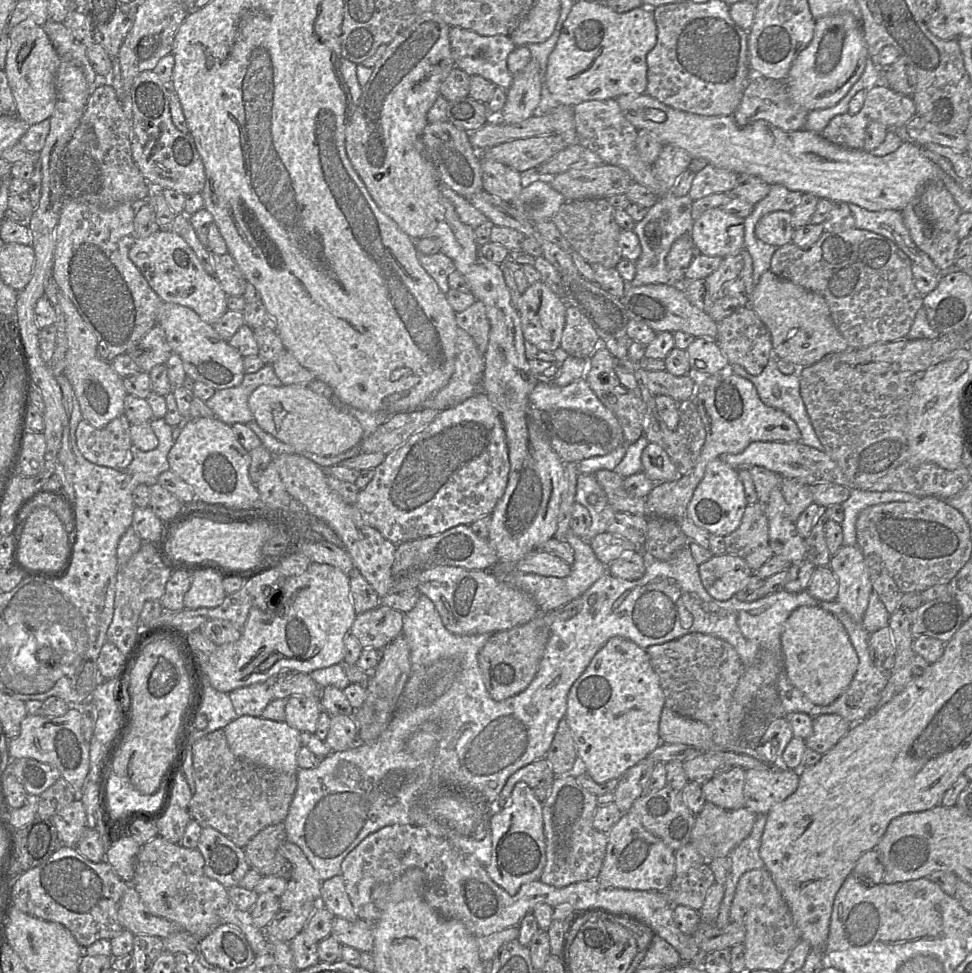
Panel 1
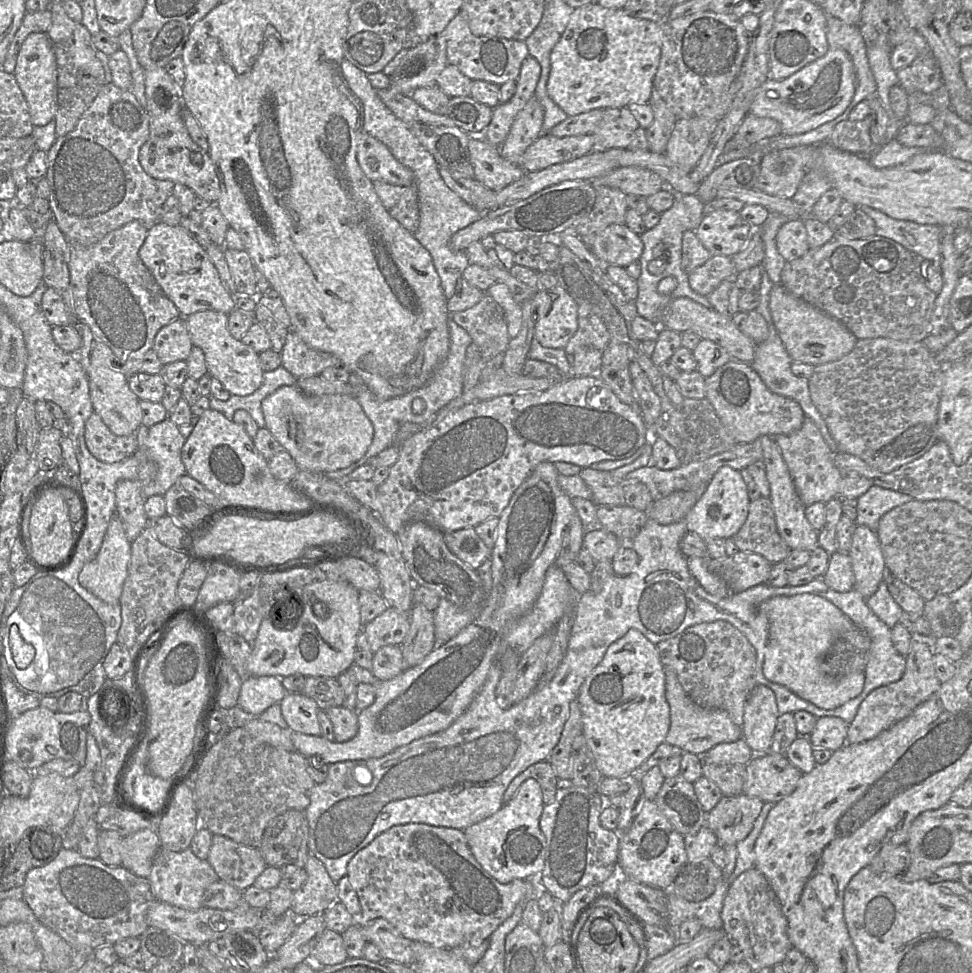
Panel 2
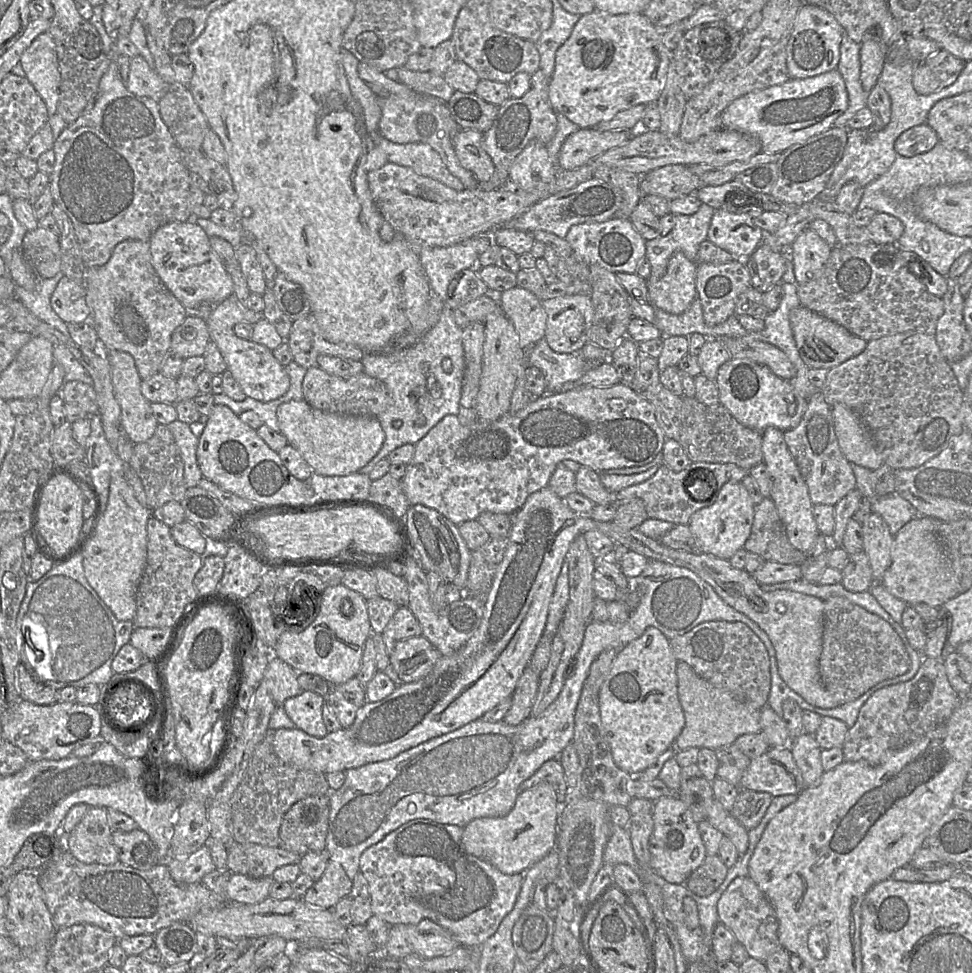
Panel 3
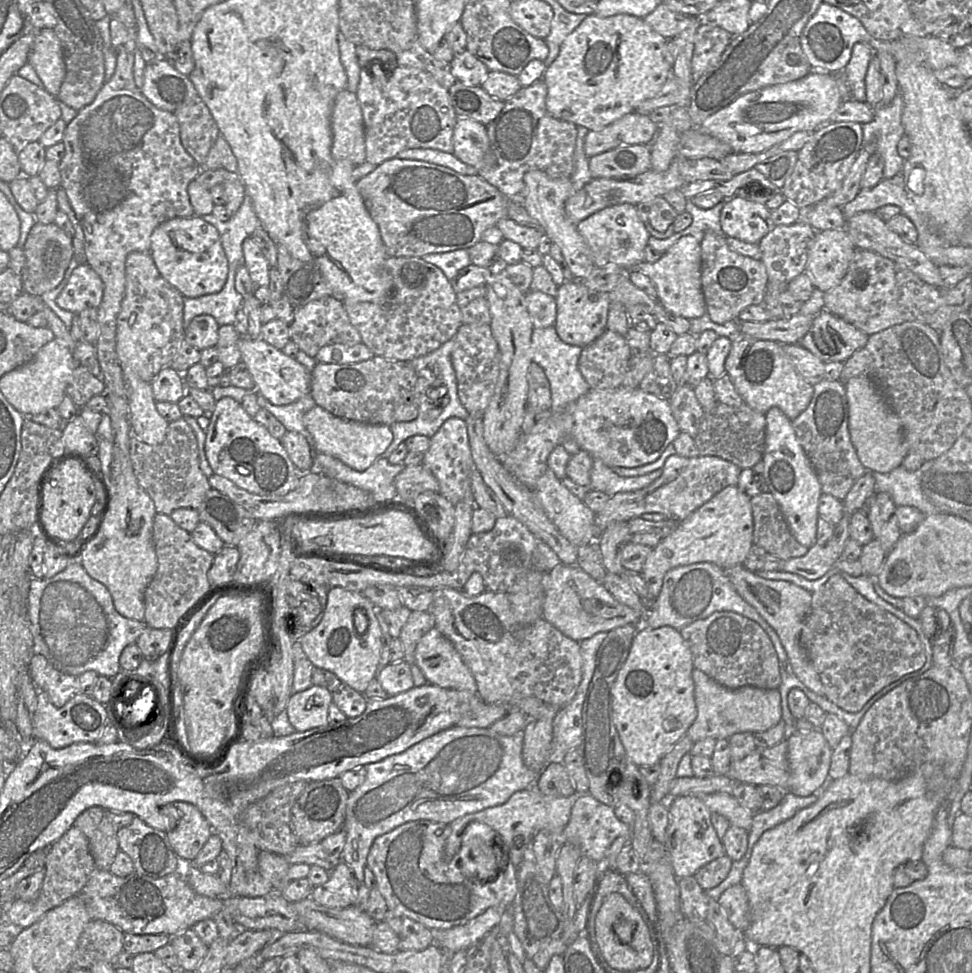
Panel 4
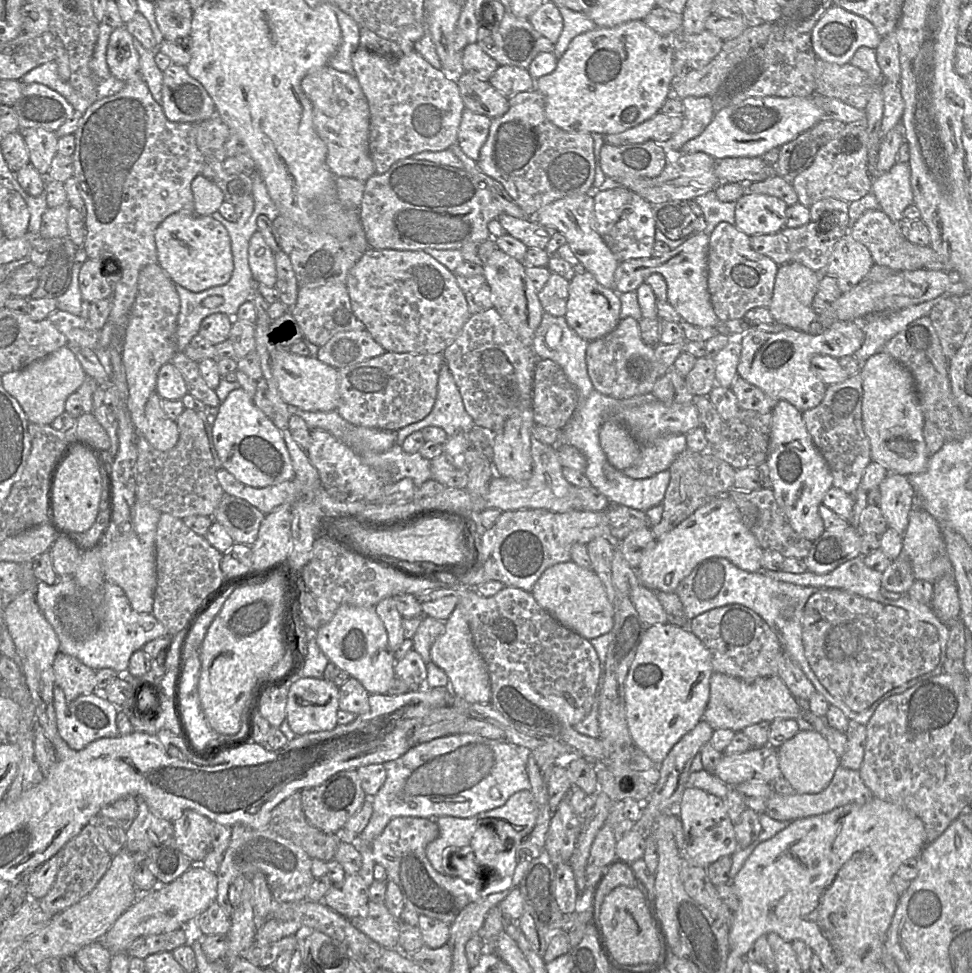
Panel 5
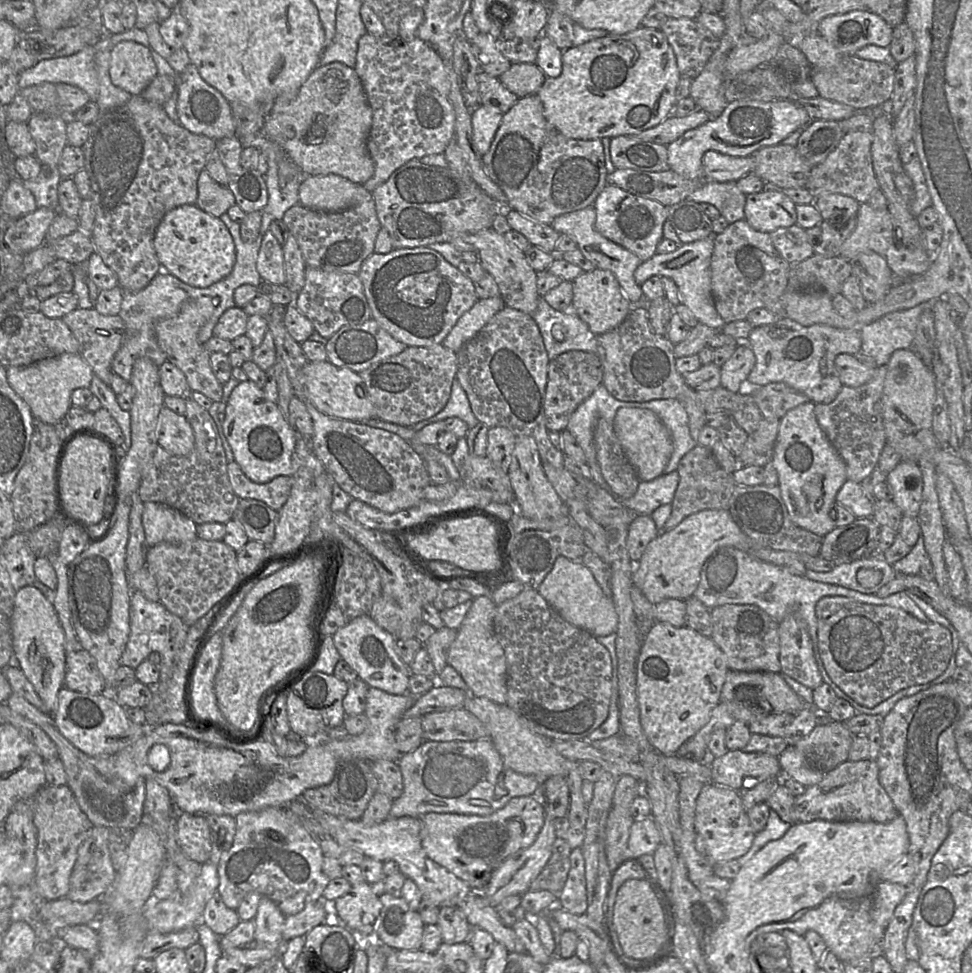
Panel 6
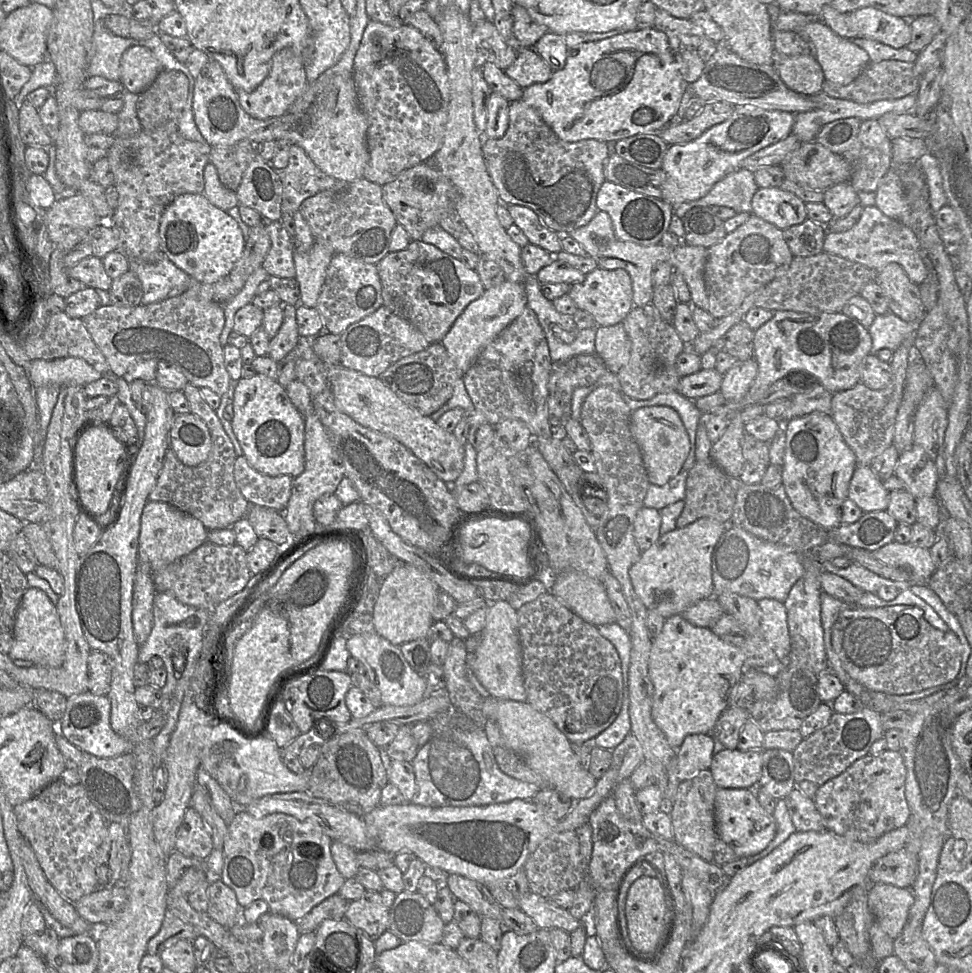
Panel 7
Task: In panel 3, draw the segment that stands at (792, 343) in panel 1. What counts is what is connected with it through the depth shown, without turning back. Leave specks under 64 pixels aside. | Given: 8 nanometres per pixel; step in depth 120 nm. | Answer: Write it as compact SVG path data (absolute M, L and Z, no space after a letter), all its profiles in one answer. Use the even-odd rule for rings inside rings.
M801 305L790 311L789 321L800 357L808 368L832 369L858 356L867 347L866 340Z

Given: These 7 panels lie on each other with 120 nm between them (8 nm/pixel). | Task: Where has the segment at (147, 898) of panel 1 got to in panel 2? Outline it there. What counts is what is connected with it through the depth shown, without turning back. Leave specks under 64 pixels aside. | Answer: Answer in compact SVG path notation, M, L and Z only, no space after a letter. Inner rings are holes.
M161 847L153 859L147 879L157 901L186 910L197 910L203 906L206 889L219 877L207 860L198 858L190 849L175 852Z

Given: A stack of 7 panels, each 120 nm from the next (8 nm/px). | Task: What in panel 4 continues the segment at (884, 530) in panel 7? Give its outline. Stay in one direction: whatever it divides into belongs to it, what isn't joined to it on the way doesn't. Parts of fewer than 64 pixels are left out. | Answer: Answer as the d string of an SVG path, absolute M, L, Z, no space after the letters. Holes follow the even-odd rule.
M815 543L804 556L781 560L779 569L808 580L816 580L824 576L837 562L826 556L824 545Z

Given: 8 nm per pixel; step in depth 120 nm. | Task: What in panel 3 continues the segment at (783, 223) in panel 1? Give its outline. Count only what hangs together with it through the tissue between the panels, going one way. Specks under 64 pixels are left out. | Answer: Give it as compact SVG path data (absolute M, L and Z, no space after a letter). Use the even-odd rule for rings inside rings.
M809 227L790 246L793 273L798 285L806 284L822 274L832 247Z

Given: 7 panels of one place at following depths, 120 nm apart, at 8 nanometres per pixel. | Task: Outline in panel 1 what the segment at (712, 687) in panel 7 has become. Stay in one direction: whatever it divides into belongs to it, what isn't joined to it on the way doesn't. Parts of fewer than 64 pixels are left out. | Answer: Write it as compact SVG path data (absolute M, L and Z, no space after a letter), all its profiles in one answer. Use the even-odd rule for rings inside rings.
M611 638L571 687L565 715L576 745L577 757L584 762L586 772L596 783L619 779L661 744L659 723L664 706L664 692L647 651L626 638Z

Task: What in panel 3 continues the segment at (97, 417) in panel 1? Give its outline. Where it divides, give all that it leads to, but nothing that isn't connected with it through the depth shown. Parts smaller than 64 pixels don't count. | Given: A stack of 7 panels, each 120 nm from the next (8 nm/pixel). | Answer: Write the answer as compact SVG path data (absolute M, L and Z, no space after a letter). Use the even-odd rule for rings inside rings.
M106 350L106 358L111 368L111 379L115 397L121 408L121 427L124 435L132 443L141 443L150 439L159 425L155 419L150 403L141 392L140 377L133 357L120 350Z

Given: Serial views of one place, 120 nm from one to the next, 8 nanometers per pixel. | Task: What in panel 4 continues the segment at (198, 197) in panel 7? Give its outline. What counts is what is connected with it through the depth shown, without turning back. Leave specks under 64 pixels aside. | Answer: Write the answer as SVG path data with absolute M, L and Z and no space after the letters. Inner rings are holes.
M175 217L159 224L152 232L150 254L160 274L183 297L196 298L219 292L228 276L228 259L218 230L201 217Z

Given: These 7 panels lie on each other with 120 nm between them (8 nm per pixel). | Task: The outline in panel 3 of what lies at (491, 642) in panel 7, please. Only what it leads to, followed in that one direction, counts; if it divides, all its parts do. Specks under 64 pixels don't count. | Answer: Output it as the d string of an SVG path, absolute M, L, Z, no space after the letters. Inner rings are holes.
M424 636L398 641L389 656L390 666L384 672L397 684L407 684L426 677L433 669L441 654Z

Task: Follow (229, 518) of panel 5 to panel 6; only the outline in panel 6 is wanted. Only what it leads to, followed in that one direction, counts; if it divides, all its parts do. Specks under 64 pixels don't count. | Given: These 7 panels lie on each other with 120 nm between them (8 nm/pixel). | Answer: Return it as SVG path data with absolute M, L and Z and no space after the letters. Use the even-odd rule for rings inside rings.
M240 498L232 520L241 525L250 541L269 545L275 535L278 511L255 499Z

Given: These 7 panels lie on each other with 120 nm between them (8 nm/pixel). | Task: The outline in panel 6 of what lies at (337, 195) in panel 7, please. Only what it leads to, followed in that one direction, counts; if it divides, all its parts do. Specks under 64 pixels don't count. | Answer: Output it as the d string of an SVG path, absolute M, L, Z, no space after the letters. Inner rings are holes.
M369 191L362 202L339 212L322 212L297 204L284 213L281 221L296 239L307 267L327 272L353 274L357 274L362 263L374 253L375 241L382 228L377 217L372 193Z

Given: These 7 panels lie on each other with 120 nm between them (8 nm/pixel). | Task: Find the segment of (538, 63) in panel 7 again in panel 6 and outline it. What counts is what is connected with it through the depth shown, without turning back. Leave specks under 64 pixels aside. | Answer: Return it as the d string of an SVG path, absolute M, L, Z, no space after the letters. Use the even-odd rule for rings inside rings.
M515 63L498 77L518 98L536 94L547 79L536 63Z

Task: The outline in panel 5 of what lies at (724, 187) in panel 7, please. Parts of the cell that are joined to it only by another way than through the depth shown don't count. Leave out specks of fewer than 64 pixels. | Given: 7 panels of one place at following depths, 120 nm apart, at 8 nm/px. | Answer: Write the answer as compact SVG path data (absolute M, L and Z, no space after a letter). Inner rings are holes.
M715 190L705 195L699 195L693 201L701 208L706 221L706 228L702 233L710 236L714 228L721 222L735 224L736 202L721 202L718 200Z

